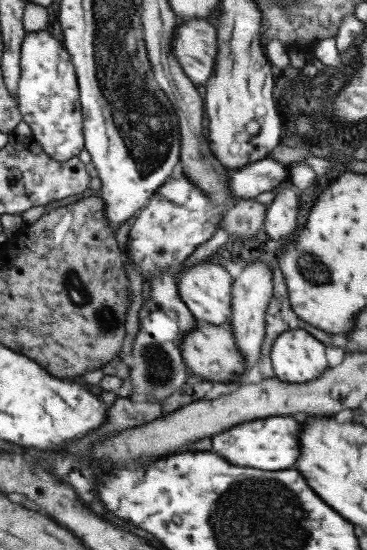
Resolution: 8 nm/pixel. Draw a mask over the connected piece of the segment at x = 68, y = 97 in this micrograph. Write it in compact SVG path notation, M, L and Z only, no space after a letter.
M47 30L27 32L22 45L21 67L18 100L31 135L54 160L65 162L78 156L86 149L85 119L70 51Z

